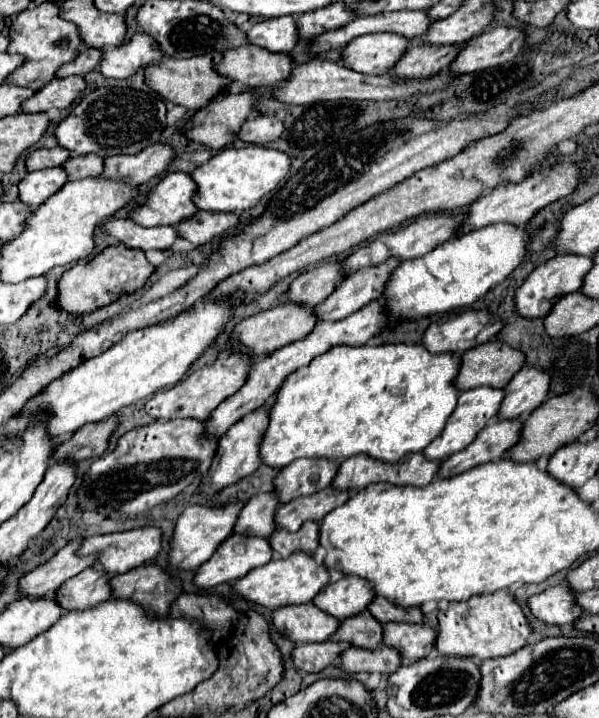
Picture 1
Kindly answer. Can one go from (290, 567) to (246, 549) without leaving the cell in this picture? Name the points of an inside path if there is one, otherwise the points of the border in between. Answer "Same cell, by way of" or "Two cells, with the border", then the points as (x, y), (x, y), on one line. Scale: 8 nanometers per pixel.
Two cells, with the border (232, 584), (238, 579), (245, 577), (252, 569), (266, 565), (274, 557)

